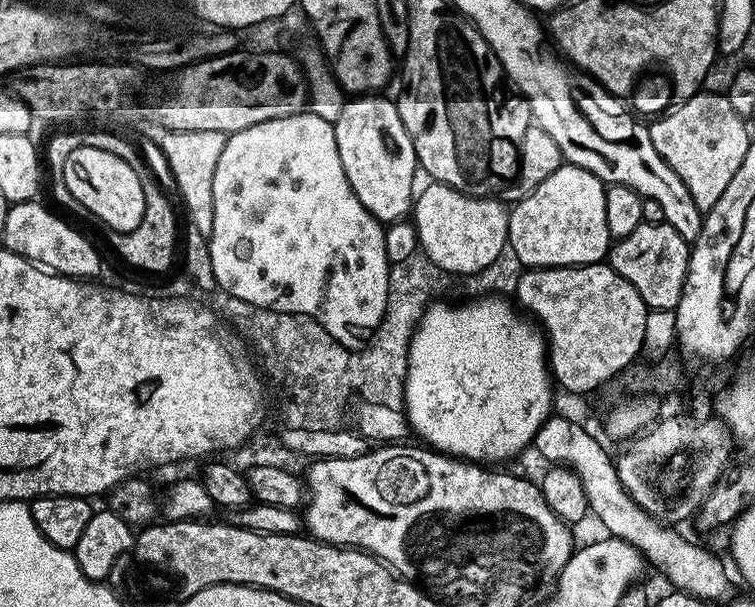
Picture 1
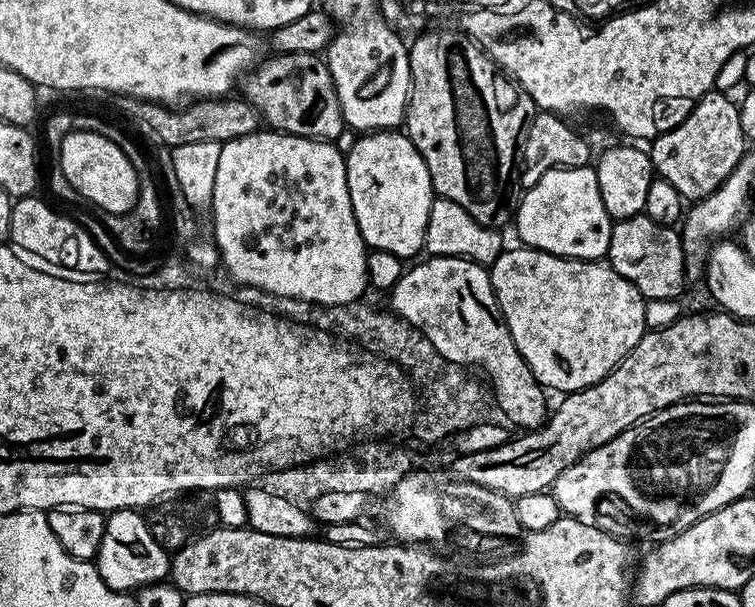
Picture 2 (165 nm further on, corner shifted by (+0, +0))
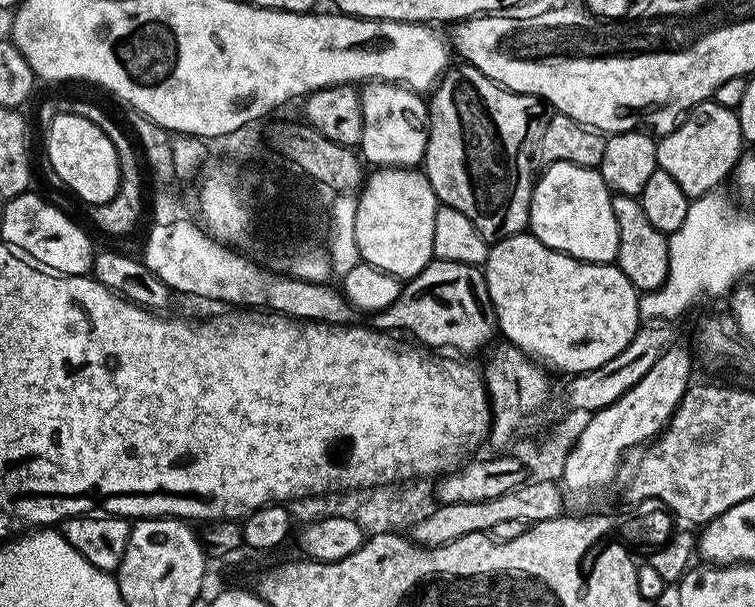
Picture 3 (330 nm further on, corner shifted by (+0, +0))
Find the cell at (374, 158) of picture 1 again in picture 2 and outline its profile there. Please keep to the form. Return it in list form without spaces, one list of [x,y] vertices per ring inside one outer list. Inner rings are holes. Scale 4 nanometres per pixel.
[[[400,130],[365,132],[355,138],[344,161],[350,202],[365,245],[401,258],[419,257],[434,199],[430,170],[426,170],[422,154],[418,154],[412,139]]]

